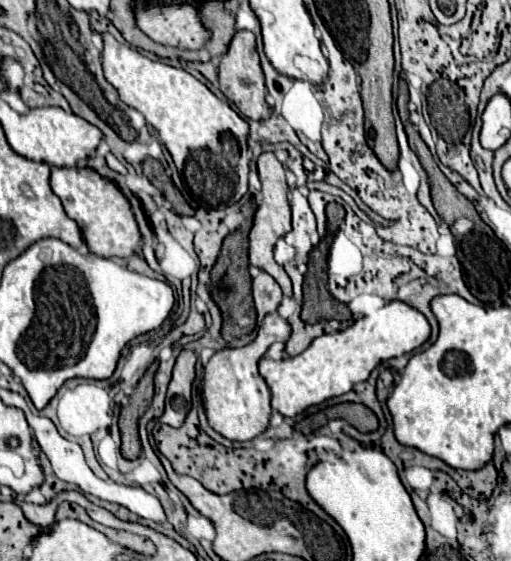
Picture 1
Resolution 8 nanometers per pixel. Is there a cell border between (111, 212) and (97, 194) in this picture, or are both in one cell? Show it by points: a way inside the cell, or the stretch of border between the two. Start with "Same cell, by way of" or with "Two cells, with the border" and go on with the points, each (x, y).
Same cell, by way of (101, 205)

